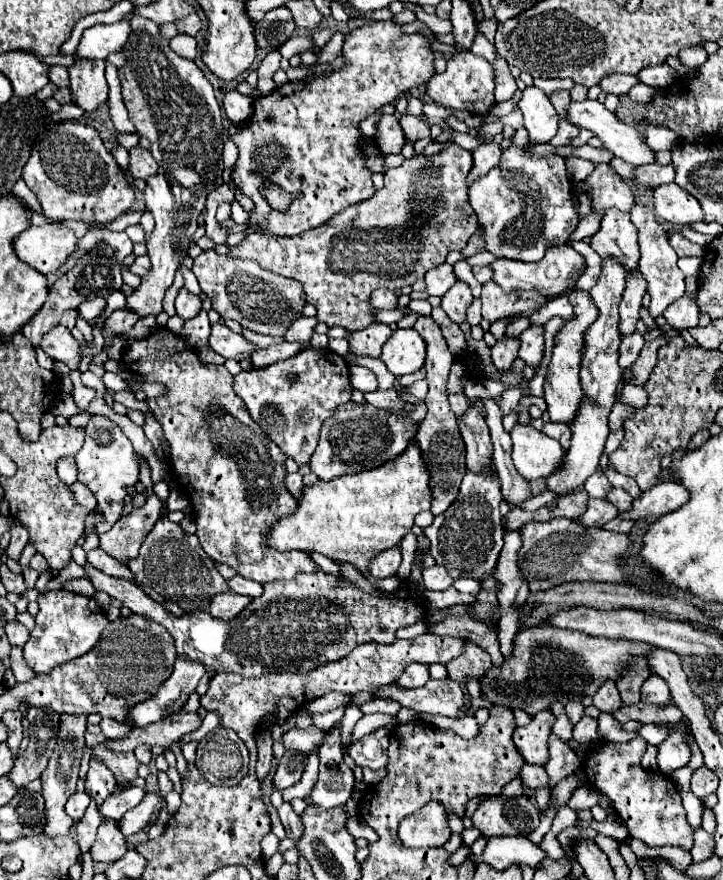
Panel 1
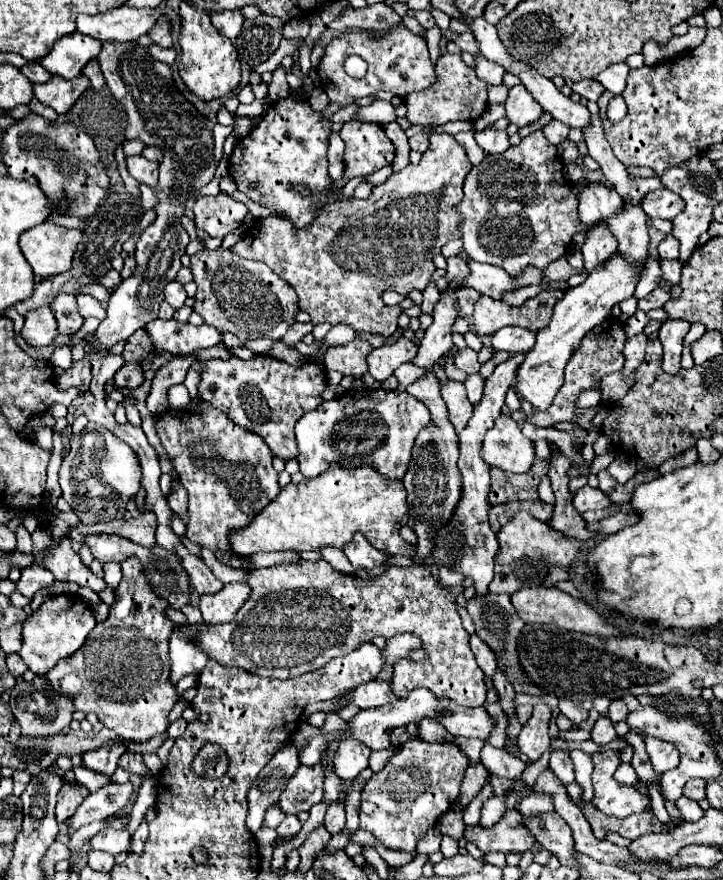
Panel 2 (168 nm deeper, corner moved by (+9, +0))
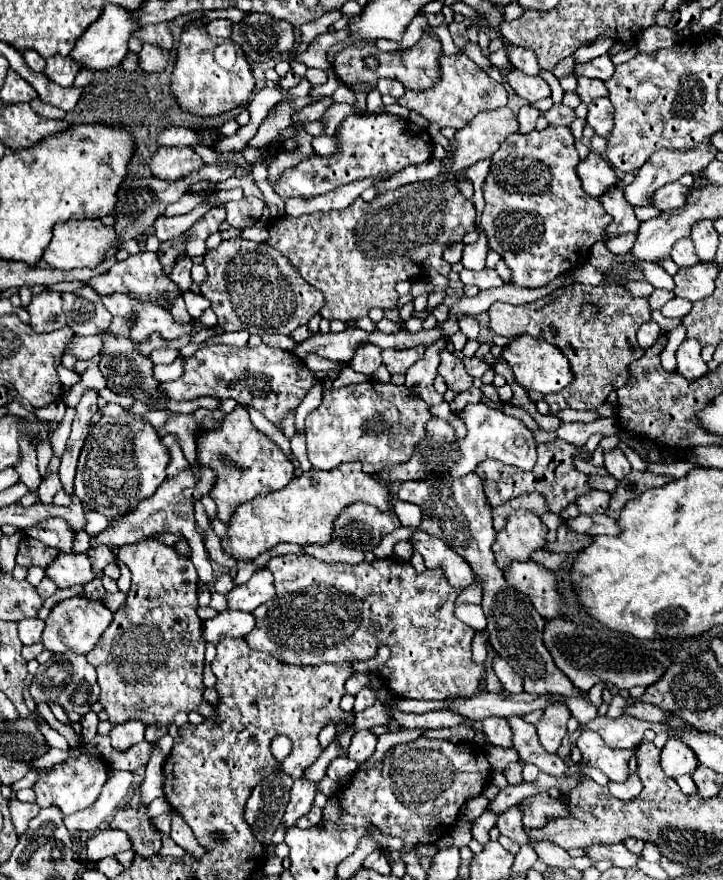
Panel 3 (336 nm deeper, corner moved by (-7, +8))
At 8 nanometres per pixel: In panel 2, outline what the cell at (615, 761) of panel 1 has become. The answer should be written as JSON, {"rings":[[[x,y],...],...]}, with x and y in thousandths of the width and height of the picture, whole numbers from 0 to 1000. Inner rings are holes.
{"rings":[[[838,852],[819,857],[822,877],[822,914],[830,923],[852,930],[869,930],[877,923],[899,920],[899,905],[885,902],[877,893],[866,893],[849,886],[852,873],[860,868],[858,852]]]}

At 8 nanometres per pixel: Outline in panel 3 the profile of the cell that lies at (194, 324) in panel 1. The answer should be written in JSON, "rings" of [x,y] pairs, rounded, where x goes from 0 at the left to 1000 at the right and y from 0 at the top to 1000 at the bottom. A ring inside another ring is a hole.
{"rings":[[[260,332],[260,334],[252,334],[254,343],[257,343],[257,352],[266,361],[277,361],[277,357],[290,348],[290,343],[279,336],[279,334],[268,334],[268,332]]]}

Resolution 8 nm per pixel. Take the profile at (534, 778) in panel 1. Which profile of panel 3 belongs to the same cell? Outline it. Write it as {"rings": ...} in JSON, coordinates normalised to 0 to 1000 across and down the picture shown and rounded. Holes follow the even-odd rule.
{"rings":[[[669,816],[667,820],[667,830],[672,832],[675,841],[683,848],[697,848],[705,850],[708,848],[708,827],[703,825],[700,816]]]}

